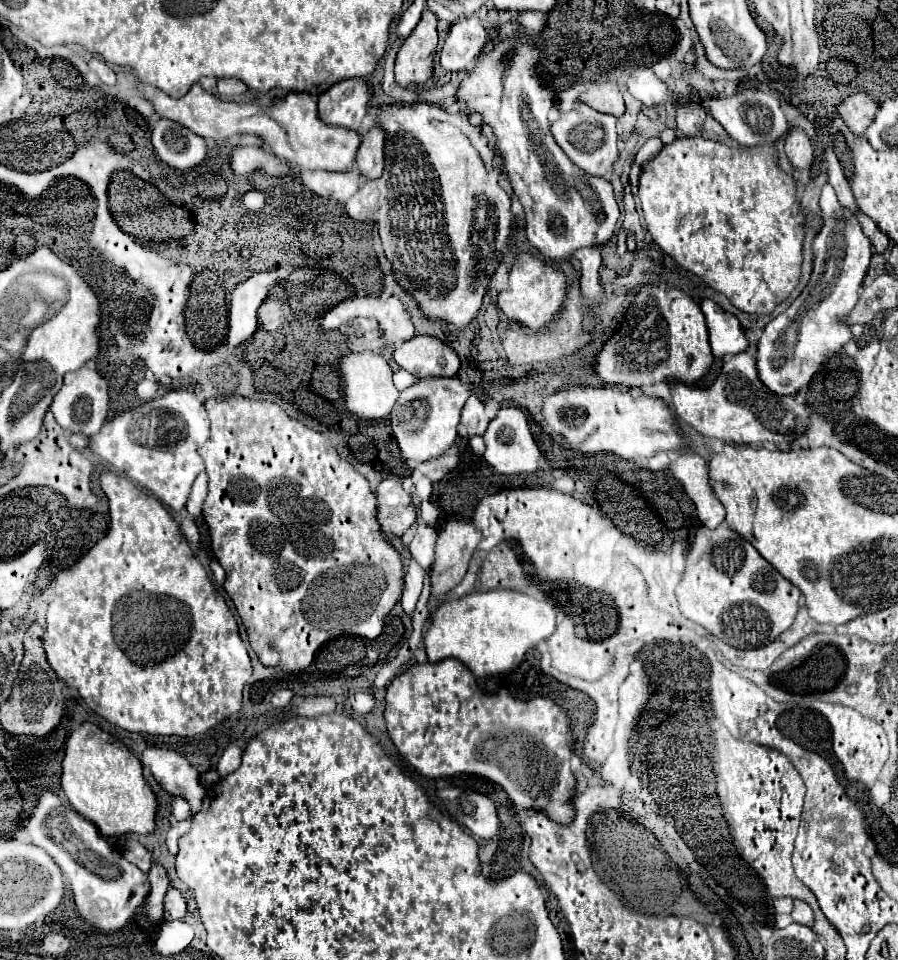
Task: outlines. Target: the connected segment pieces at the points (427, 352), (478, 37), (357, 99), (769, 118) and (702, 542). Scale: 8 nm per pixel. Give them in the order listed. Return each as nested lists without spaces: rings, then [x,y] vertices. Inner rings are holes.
[[[413,337],[401,343],[393,353],[395,363],[413,373],[417,379],[425,377],[455,377],[459,371],[457,353],[435,337]]]
[[[469,17],[451,25],[441,51],[441,67],[447,71],[469,71],[483,53],[487,31],[477,17]]]
[[[365,79],[339,81],[319,97],[319,119],[331,127],[357,129],[369,99],[371,87]]]
[[[743,89],[729,97],[723,97],[723,99],[719,99],[719,97],[703,99],[701,105],[703,105],[703,109],[707,109],[711,113],[711,117],[715,117],[725,127],[725,131],[731,135],[731,139],[735,139],[743,147],[775,143],[789,129],[781,103],[779,103],[779,97],[775,97],[775,93],[765,93],[759,89]]]
[[[721,523],[717,529],[701,527],[695,535],[695,543],[687,553],[687,565],[681,583],[675,589],[679,611],[683,617],[699,623],[705,627],[711,635],[725,641],[731,647],[737,649],[757,649],[763,645],[769,645],[777,635],[781,635],[785,629],[791,627],[797,611],[799,611],[799,597],[801,591],[791,585],[787,579],[783,579],[773,565],[769,565],[757,549],[747,543],[743,537],[739,537],[735,531],[729,529],[727,523]]]

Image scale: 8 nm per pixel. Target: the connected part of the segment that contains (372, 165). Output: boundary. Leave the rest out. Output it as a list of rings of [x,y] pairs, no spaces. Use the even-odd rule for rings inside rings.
[[[379,127],[369,129],[357,153],[357,169],[367,181],[375,181],[383,173],[383,143],[385,133]]]

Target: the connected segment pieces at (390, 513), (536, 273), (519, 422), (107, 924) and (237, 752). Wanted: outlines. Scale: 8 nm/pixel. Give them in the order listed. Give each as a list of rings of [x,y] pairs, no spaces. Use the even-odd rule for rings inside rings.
[[[385,479],[379,483],[377,491],[377,517],[381,525],[381,533],[385,541],[393,541],[401,537],[409,525],[415,523],[415,507],[411,503],[411,495],[407,495],[399,481]]]
[[[517,253],[515,265],[511,267],[509,275],[509,289],[499,297],[499,309],[511,319],[521,321],[531,329],[539,329],[553,321],[555,311],[561,307],[565,297],[565,273],[555,269],[553,265],[537,259],[529,253]]]
[[[503,407],[495,419],[491,419],[489,427],[483,433],[485,439],[485,455],[483,459],[495,467],[495,471],[503,475],[523,475],[523,473],[533,473],[539,467],[541,451],[533,441],[533,435],[527,425],[527,417],[521,409],[517,407]]]
[[[41,791],[37,795],[37,803],[29,815],[29,837],[35,845],[47,849],[47,853],[55,857],[55,863],[63,869],[71,885],[79,885],[73,889],[73,899],[75,909],[87,927],[109,933],[123,929],[151,893],[149,875],[129,863],[121,853],[113,851],[95,825],[79,817],[79,813],[75,813],[75,809],[57,793]]]
[[[229,745],[229,747],[223,751],[223,755],[219,757],[219,761],[217,761],[217,773],[219,773],[219,777],[223,779],[223,777],[227,777],[229,773],[233,773],[239,765],[241,765],[241,749],[235,747],[235,745]]]

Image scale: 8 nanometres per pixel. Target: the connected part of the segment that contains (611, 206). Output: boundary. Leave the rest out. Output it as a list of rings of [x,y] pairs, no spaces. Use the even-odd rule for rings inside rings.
[[[503,19],[501,27],[499,27],[499,35],[501,35],[501,43],[495,45],[495,49],[481,57],[477,67],[465,75],[461,79],[457,97],[459,101],[463,101],[469,113],[481,113],[483,121],[493,127],[493,133],[497,137],[495,143],[495,151],[503,157],[503,173],[509,177],[513,193],[519,197],[523,209],[525,209],[525,235],[527,241],[537,247],[537,251],[553,261],[553,263],[563,263],[563,261],[571,261],[573,253],[581,247],[601,247],[605,245],[617,227],[619,221],[619,207],[613,195],[613,187],[609,181],[601,179],[601,177],[591,177],[587,173],[583,173],[577,165],[573,165],[569,161],[569,157],[559,149],[559,145],[555,145],[555,139],[551,137],[549,131],[549,121],[547,121],[547,113],[551,109],[551,95],[549,91],[539,83],[535,65],[541,57],[541,51],[533,45],[533,43],[517,43],[511,37],[515,35],[515,25],[511,25],[511,19]],[[509,43],[519,45],[519,57],[511,57],[507,59],[503,53],[503,47],[509,47]]]

